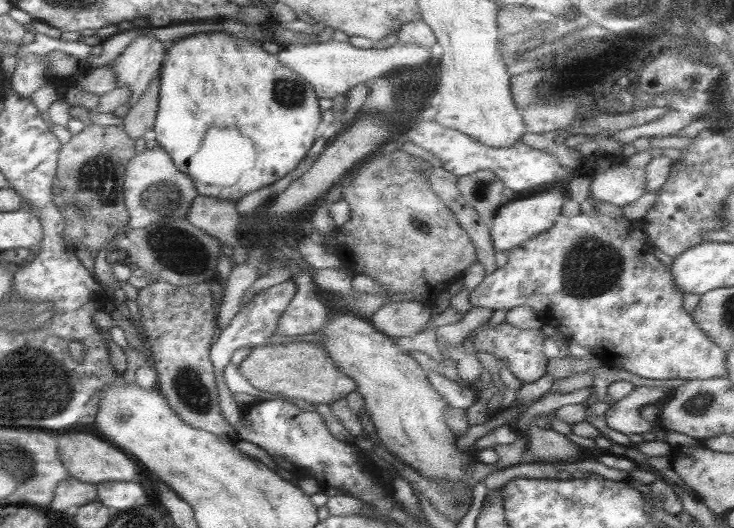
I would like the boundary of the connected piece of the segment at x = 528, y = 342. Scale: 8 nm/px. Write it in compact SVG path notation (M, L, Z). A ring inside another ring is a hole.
M505 321L495 326L489 326L489 324L485 326L485 323L481 323L468 336L471 336L471 348L475 352L485 352L485 354L491 354L493 358L501 360L505 364L505 368L522 384L531 384L546 373L545 364L547 364L548 356L542 353L545 338L541 329L520 330Z

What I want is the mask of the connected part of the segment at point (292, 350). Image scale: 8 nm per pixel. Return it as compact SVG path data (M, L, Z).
M313 342L266 343L251 348L236 367L253 388L269 394L279 394L283 400L301 398L309 404L328 405L356 390L353 380L339 371L339 367L335 367L320 344Z

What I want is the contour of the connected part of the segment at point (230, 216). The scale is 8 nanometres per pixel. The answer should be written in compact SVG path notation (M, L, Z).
M197 195L185 214L185 220L219 240L224 248L231 248L233 264L245 263L247 250L238 241L239 213L235 209L235 202Z

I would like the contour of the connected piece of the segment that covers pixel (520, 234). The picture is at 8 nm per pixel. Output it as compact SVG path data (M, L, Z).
M547 188L543 192L535 195L510 201L499 207L492 218L491 228L489 228L489 240L494 250L501 250L504 253L517 244L523 244L523 240L537 236L539 232L545 232L554 220L561 214L561 205L565 201L565 188Z

